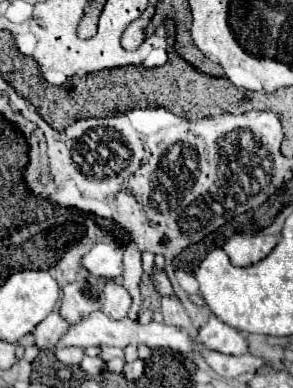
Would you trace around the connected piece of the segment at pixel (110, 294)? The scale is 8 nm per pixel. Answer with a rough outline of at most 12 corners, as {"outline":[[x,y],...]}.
{"outline":[[108,281],[102,311],[122,319],[132,305],[122,283]]}

